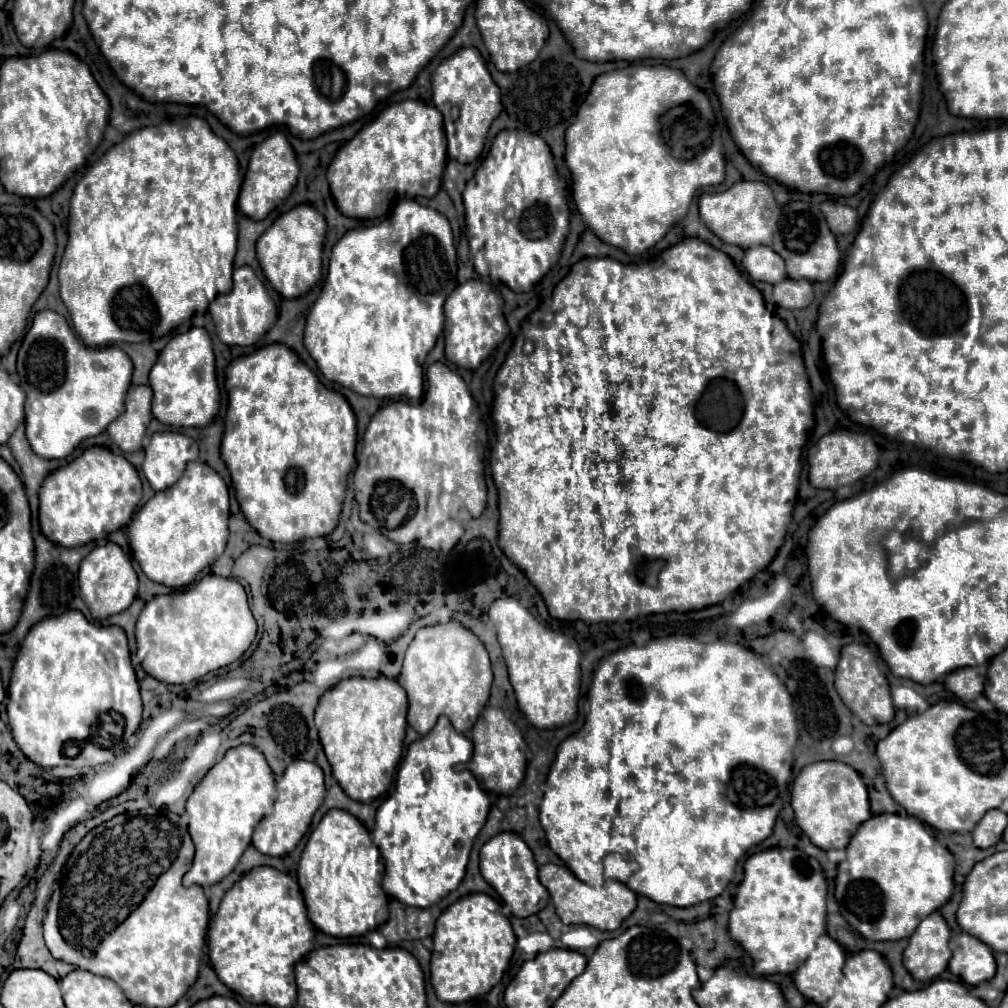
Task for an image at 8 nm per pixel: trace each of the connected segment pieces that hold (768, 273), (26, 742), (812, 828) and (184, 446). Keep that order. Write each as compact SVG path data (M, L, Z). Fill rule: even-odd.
M770 246L748 248L744 254L744 268L752 280L768 284L778 284L778 280L786 278L784 260Z
M78 610L48 616L30 628L14 662L8 688L8 724L14 742L26 758L42 768L96 766L96 746L90 744L90 726L108 710L118 710L126 718L130 734L138 728L142 700L124 630L120 626L96 626ZM116 690L120 694L128 692L126 700L122 700L126 704L116 704Z
M814 762L804 766L792 784L790 804L794 808L796 824L810 842L822 850L846 848L858 826L872 816L868 790L860 774L842 762Z
M156 432L144 454L144 476L158 492L174 484L190 460L198 460L198 444L180 432Z

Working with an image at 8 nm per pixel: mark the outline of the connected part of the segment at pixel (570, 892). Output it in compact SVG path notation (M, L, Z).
M544 864L538 870L540 882L548 888L556 914L564 924L586 924L598 930L616 930L624 918L632 914L636 908L636 894L618 880L606 880L602 886L588 886L578 880L566 866Z

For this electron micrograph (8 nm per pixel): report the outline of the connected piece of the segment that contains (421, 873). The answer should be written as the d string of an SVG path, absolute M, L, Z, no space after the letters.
M440 716L430 734L408 746L398 770L396 790L376 812L372 840L386 866L382 888L406 906L428 908L458 888L474 838L490 810L488 794L466 768L472 742L452 728L450 720Z

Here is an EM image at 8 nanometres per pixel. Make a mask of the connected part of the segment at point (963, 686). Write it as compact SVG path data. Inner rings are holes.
M974 666L974 668L954 670L952 674L946 676L944 684L962 702L972 702L984 690L984 668L982 666Z

